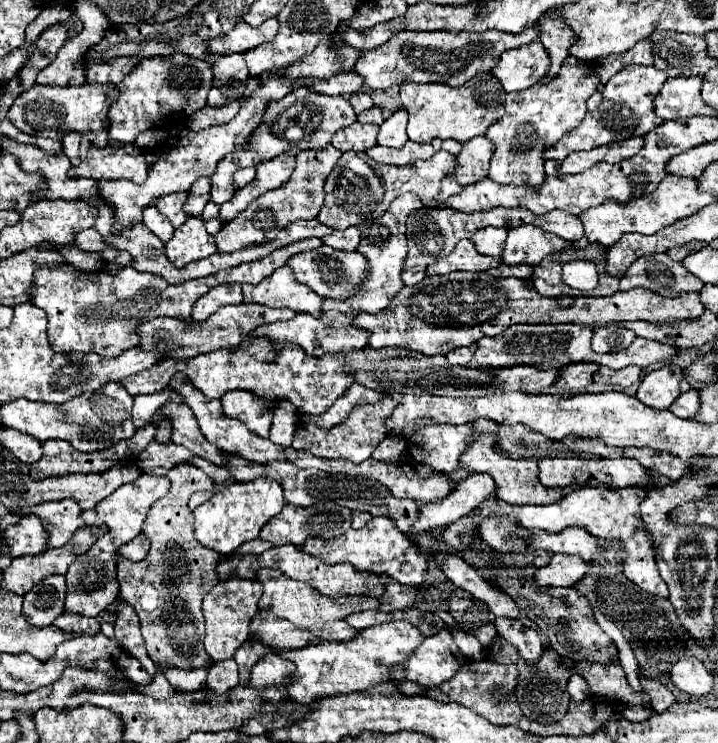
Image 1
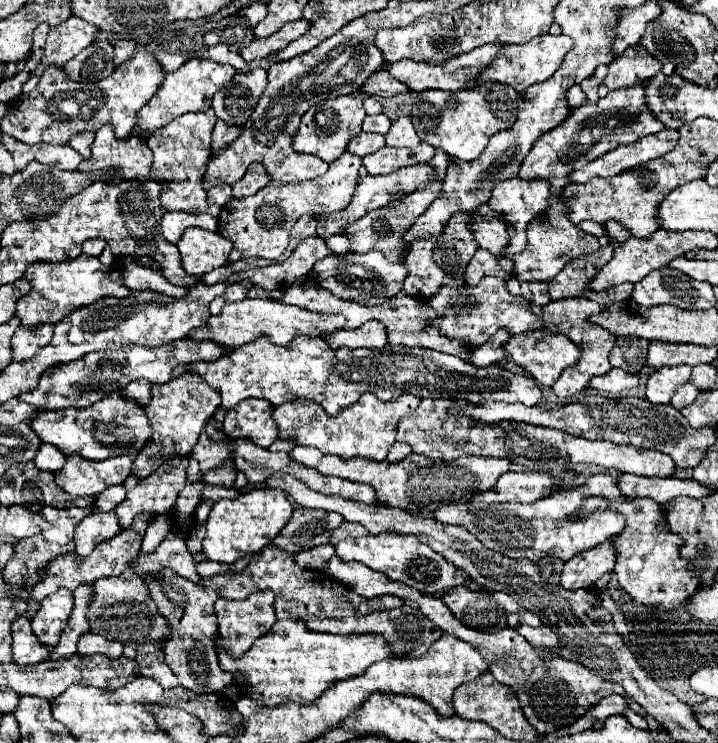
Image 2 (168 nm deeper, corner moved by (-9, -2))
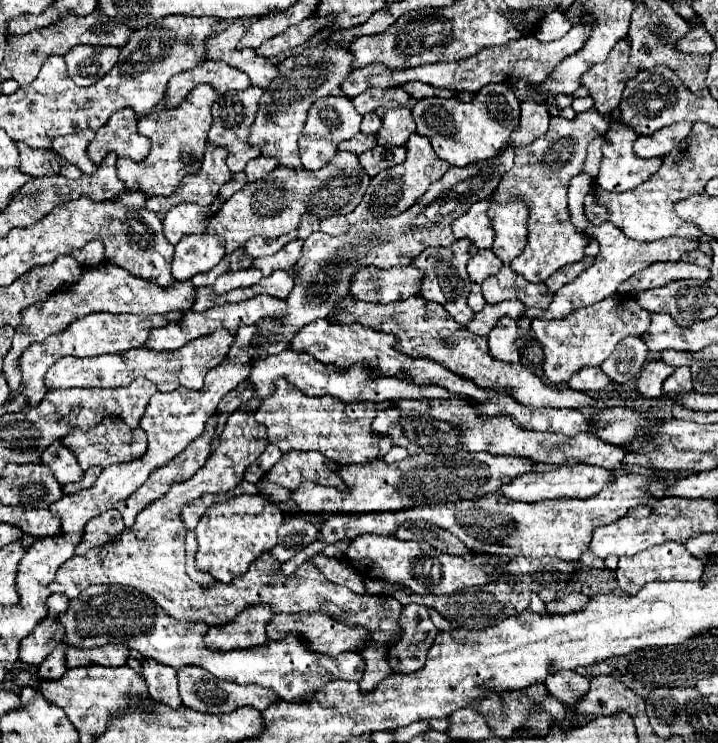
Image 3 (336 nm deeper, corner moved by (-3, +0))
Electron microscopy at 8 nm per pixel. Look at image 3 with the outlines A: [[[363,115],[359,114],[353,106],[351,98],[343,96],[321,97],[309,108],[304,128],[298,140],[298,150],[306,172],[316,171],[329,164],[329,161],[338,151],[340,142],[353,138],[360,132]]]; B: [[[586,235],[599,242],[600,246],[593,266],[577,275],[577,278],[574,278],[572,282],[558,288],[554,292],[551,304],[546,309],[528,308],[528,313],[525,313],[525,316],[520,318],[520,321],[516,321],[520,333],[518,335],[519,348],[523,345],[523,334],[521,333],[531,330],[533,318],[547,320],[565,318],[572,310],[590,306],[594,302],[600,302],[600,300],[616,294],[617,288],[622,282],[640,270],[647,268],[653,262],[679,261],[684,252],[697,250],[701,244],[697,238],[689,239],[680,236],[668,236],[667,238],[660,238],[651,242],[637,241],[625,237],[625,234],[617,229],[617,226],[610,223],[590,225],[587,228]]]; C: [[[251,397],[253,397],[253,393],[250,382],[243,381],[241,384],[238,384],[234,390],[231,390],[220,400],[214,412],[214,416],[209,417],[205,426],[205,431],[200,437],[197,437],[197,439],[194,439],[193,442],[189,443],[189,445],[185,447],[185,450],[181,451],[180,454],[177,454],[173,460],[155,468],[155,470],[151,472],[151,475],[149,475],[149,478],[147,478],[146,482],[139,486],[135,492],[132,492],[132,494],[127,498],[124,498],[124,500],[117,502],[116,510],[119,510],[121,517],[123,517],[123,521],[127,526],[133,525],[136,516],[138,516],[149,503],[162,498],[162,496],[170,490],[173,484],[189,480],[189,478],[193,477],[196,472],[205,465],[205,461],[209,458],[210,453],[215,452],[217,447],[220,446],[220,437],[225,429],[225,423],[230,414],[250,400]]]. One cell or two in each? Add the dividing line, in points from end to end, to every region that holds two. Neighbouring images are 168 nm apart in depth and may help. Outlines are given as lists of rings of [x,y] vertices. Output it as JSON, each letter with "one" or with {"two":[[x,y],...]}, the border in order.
{"A":"one","B":"one","C":{"two":[[214,415],[215,428],[209,442],[210,452]]}}

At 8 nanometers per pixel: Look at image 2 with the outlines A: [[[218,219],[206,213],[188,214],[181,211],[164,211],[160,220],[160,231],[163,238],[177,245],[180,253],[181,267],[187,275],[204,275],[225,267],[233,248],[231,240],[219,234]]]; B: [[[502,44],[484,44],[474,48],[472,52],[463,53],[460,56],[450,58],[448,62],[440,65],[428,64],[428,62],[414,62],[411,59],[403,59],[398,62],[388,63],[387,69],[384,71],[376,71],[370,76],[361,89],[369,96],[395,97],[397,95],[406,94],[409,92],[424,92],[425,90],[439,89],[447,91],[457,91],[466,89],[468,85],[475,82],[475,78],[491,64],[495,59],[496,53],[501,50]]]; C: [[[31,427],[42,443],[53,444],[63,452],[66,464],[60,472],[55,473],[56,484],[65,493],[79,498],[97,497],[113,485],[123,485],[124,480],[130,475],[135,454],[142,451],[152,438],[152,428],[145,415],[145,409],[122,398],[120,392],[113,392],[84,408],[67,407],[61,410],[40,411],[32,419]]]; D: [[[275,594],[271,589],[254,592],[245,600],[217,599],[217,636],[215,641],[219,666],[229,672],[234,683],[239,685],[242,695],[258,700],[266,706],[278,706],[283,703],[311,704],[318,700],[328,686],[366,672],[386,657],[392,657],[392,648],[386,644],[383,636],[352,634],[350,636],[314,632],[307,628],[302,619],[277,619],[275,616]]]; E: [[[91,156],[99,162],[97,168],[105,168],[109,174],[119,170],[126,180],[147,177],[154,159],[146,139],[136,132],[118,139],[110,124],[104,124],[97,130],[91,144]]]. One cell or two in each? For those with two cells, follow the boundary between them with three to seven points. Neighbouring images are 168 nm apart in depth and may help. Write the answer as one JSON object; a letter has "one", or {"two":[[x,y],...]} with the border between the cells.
{"A":{"two":[[218,231],[211,231],[196,226],[189,227],[180,236],[176,244]]},"B":{"two":[[386,70],[399,81],[412,90]]},"C":{"two":[[134,455],[117,455],[99,461],[84,459],[73,454],[66,457]]},"D":{"two":[[277,619],[270,630],[265,635],[260,636],[240,656],[231,655],[218,640]]},"E":"one"}

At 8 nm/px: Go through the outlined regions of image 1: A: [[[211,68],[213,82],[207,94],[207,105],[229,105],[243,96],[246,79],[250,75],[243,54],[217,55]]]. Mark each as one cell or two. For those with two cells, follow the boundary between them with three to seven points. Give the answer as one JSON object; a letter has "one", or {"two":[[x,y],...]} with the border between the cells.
{"A":"one"}

